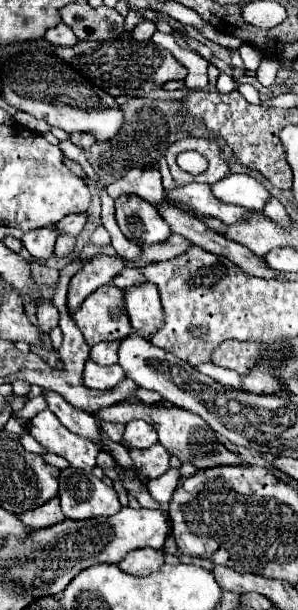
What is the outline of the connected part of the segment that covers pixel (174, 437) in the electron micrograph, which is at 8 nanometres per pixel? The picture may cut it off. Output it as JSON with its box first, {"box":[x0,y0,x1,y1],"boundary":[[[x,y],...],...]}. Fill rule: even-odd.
{"box":[95,403,245,469],"boundary":[[[119,403],[113,405],[109,409],[101,409],[99,415],[95,415],[97,419],[103,421],[111,421],[111,423],[127,424],[134,419],[142,419],[151,423],[159,435],[159,443],[175,457],[181,459],[181,463],[191,461],[197,469],[209,469],[215,465],[241,465],[245,463],[239,455],[227,451],[221,443],[217,443],[217,435],[215,431],[195,413],[187,411],[187,409],[179,409],[175,405],[147,405],[147,403],[139,403],[139,405],[127,405],[127,403]]]}

